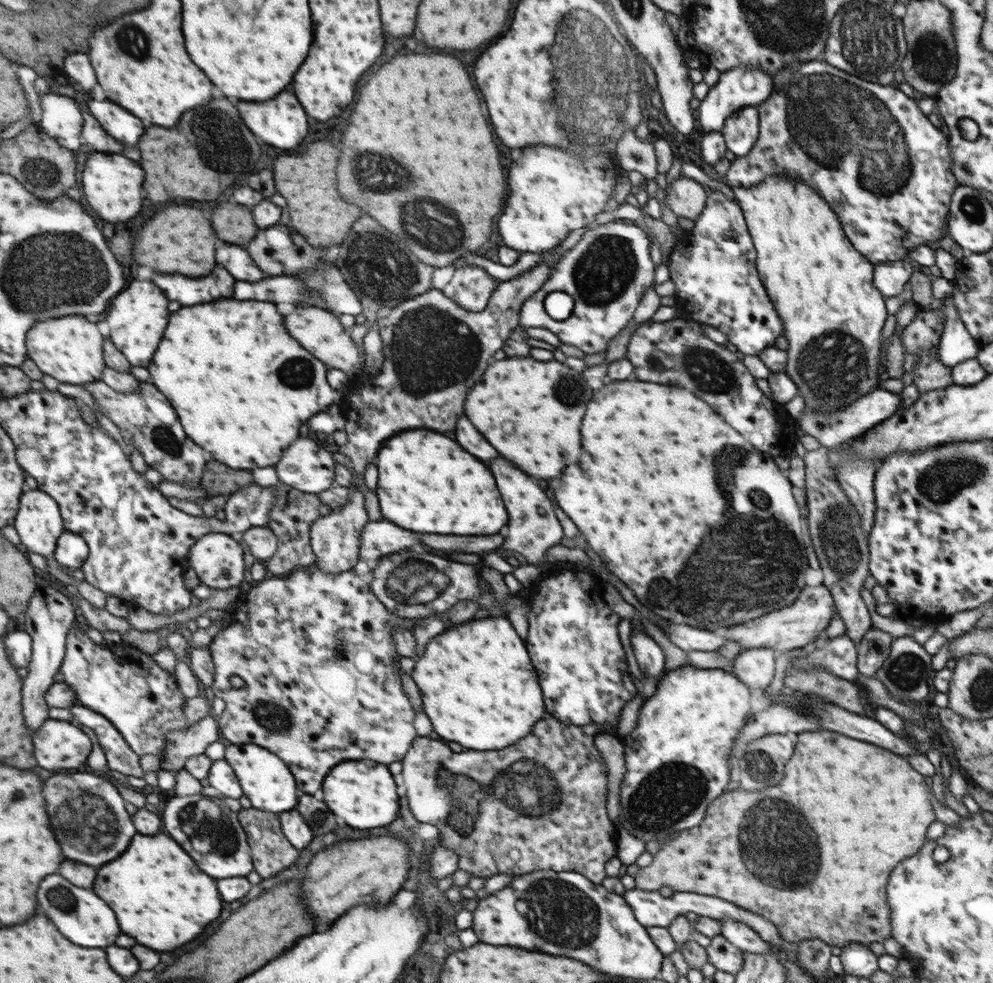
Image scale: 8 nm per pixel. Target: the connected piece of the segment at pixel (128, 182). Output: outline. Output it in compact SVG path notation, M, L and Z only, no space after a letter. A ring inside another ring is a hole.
M95 152L89 156L89 162L83 172L83 190L87 202L91 202L91 206L99 212L99 216L105 218L107 222L127 222L141 212L143 182L145 182L145 170L121 154L109 156L105 152Z

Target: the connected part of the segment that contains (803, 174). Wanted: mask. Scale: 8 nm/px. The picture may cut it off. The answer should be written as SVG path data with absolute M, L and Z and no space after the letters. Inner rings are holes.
M822 58L805 61L798 64L798 67L799 69L775 94L756 106L758 110L758 135L755 144L752 144L751 150L748 150L747 154L735 157L730 162L725 175L721 178L724 184L730 188L751 188L758 186L762 180L772 174L798 178L803 184L809 184L809 188L820 193L820 197L829 205L829 209L832 209L833 213L837 212L837 221L841 220L841 224L845 224L845 232L849 232L848 240L853 240L853 249L865 256L873 264L873 267L901 260L917 244L929 246L927 242L943 239L948 232L946 219L948 218L952 192L958 185L956 177L952 175L951 171L952 157L951 150L947 146L947 138L923 116L923 113L915 106L915 102L911 98L907 98L905 94L901 94L899 90L895 90L895 86L891 88L891 86L881 86L881 84L872 81L861 80L860 77L853 76L851 73L833 68ZM841 150L843 152L849 150L849 158L845 158L845 162L841 162L841 158L843 158L843 156L839 156Z

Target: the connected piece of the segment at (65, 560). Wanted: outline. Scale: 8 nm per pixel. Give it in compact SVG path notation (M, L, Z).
M66 530L59 540L55 559L66 569L81 569L90 555L90 546L81 533Z

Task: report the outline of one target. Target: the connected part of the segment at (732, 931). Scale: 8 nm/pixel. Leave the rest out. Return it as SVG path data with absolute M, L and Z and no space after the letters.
M722 918L718 921L719 935L723 935L731 944L736 945L741 952L761 954L773 949L747 923L732 918Z

